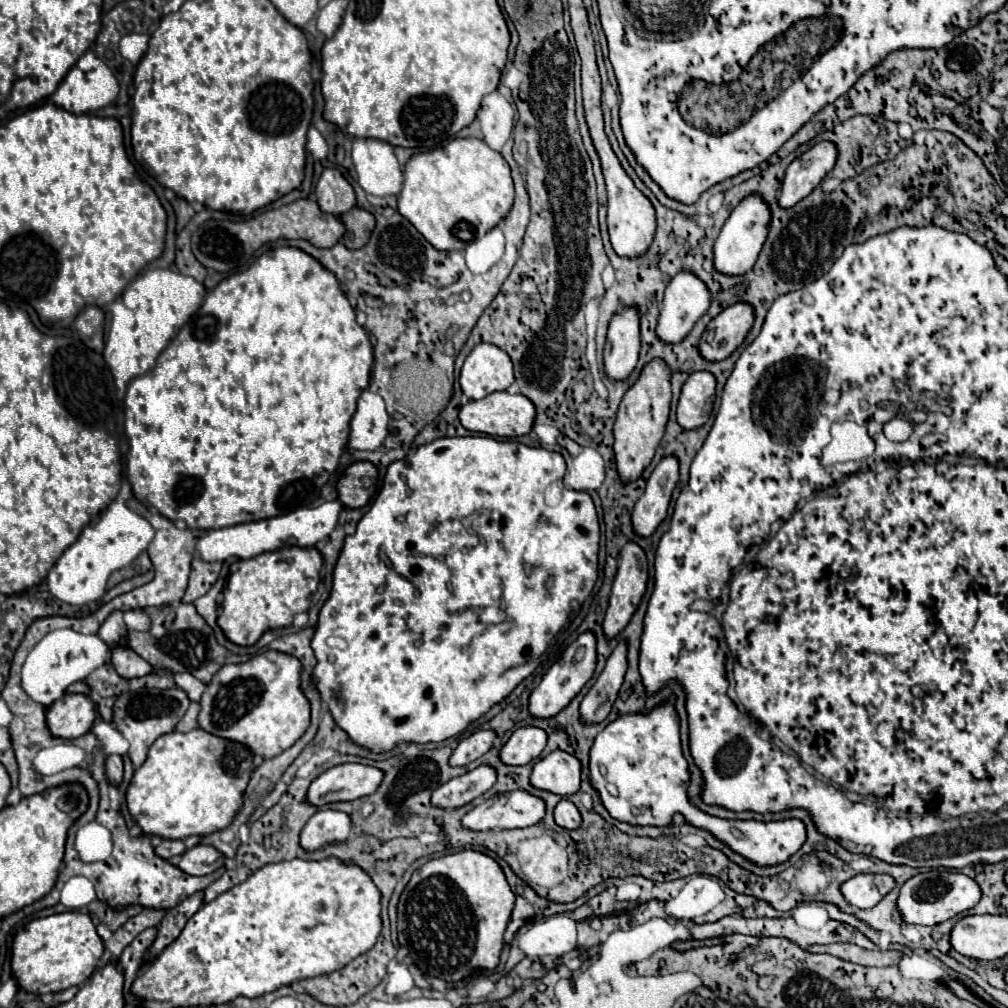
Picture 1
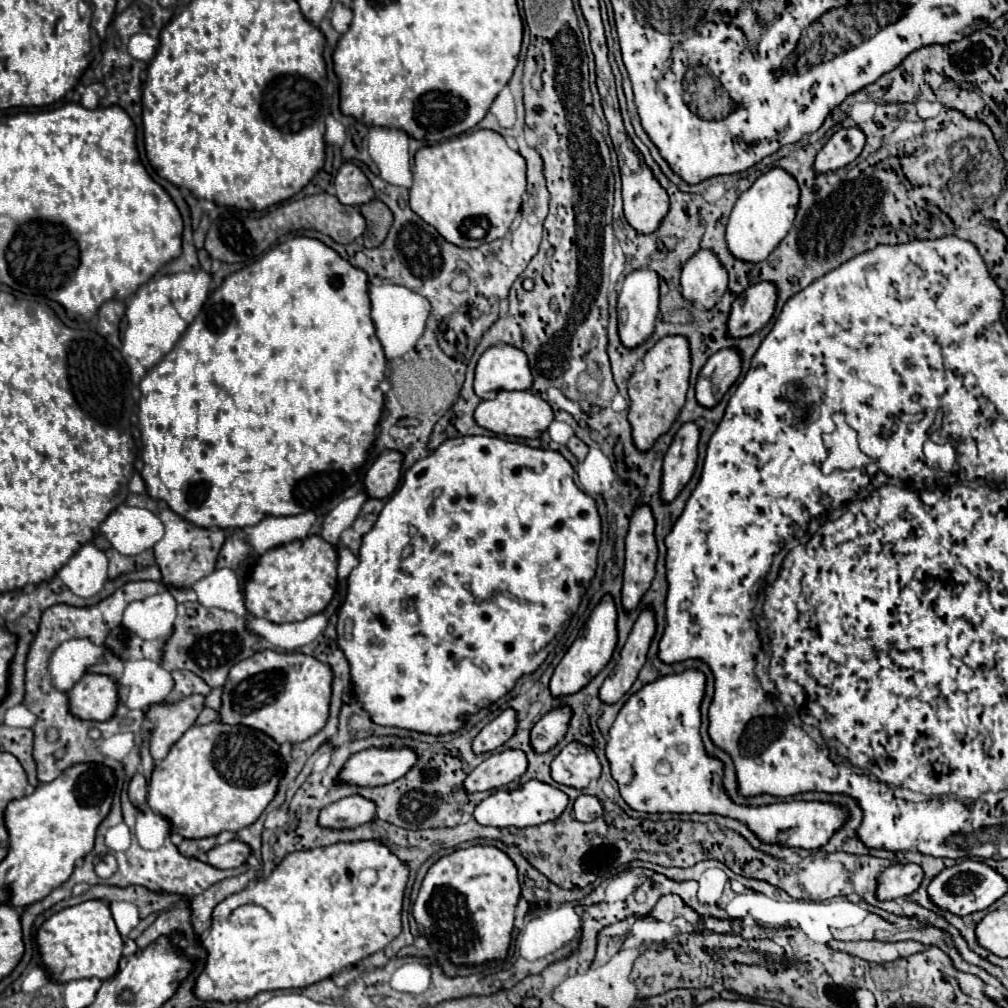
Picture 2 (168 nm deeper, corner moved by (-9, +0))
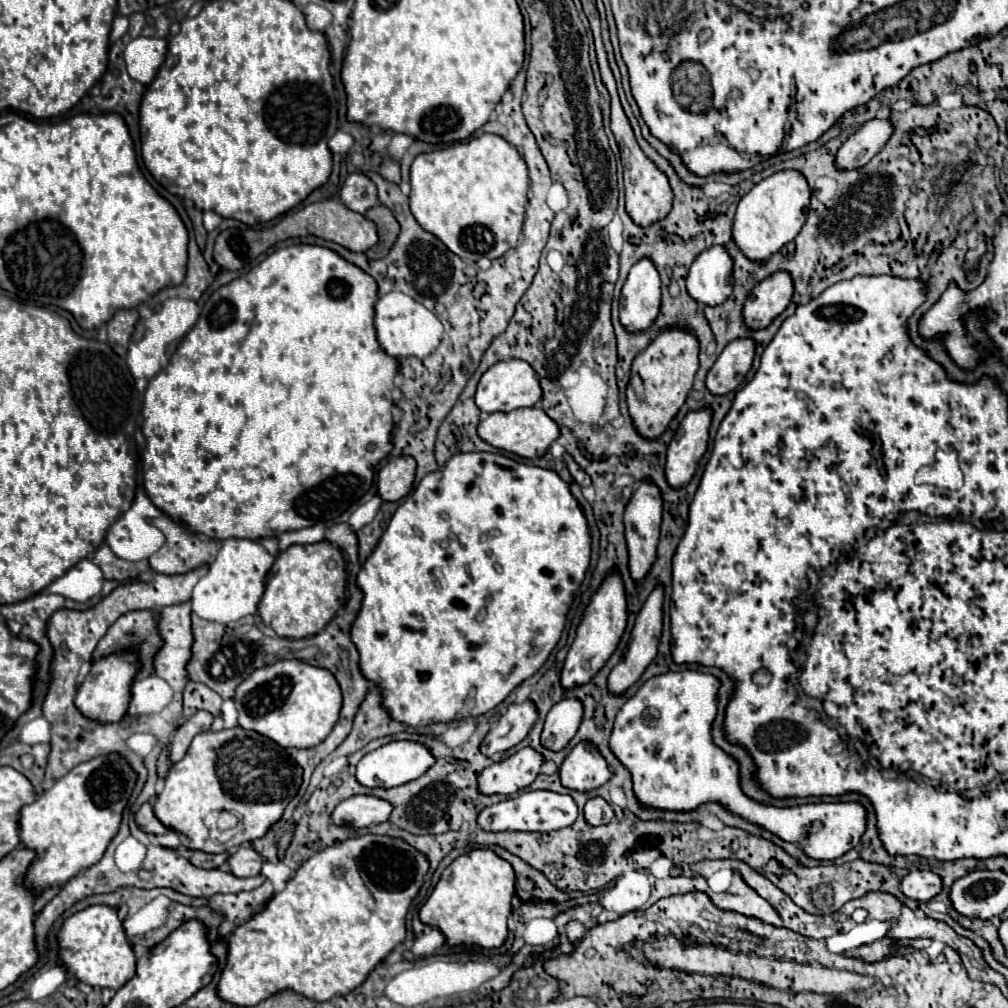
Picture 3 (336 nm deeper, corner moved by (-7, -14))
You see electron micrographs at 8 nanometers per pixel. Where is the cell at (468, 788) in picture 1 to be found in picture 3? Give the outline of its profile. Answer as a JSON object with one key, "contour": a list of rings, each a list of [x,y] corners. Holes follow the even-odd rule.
{"contour":[[[522,748],[502,762],[496,762],[482,770],[480,792],[482,794],[516,794],[530,786],[540,774],[544,756],[534,748]]]}

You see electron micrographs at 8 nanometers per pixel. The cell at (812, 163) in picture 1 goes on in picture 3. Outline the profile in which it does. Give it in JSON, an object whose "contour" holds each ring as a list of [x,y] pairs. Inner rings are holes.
{"contour":[[[872,118],[864,122],[838,150],[836,166],[842,170],[862,168],[888,142],[894,126],[890,118]]]}

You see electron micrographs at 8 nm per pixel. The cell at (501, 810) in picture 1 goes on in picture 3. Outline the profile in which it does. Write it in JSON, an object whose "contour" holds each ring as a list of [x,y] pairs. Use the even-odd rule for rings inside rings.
{"contour":[[[534,790],[522,792],[518,796],[506,798],[498,804],[484,808],[478,816],[478,824],[488,832],[502,832],[502,830],[522,830],[522,832],[550,832],[572,826],[578,818],[578,806],[570,794],[558,794],[550,790]]]}

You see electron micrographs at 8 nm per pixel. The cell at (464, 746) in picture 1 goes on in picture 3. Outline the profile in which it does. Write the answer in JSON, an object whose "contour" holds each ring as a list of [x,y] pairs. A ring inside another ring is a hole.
{"contour":[[[526,700],[522,704],[510,704],[506,714],[500,716],[496,726],[484,738],[482,754],[492,756],[496,752],[504,752],[516,746],[528,736],[536,720],[538,720],[538,710],[532,700]]]}

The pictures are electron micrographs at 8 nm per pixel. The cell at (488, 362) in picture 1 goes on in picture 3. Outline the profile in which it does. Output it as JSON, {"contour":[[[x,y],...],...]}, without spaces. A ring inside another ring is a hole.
{"contour":[[[502,360],[494,364],[478,382],[476,390],[476,404],[482,412],[510,412],[514,408],[522,406],[536,406],[542,400],[542,388],[540,380],[534,372],[534,368],[524,360]]]}

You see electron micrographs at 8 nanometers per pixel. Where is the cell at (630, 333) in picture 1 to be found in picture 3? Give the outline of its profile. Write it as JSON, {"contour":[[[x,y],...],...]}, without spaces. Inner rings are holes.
{"contour":[[[640,258],[628,272],[620,296],[620,320],[630,332],[646,330],[660,310],[660,276],[650,258]]]}

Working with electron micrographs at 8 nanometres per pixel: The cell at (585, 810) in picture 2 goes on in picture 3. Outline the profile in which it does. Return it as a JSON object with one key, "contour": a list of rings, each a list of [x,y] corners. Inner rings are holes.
{"contour":[[[600,796],[598,798],[590,798],[586,802],[586,806],[584,806],[584,818],[592,826],[608,824],[614,818],[614,810],[604,798],[600,798]]]}

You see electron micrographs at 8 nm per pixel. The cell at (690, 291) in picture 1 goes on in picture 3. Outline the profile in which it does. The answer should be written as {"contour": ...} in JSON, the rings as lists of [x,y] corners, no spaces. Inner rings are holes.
{"contour":[[[724,246],[704,250],[688,272],[686,288],[700,304],[722,304],[732,294],[732,258],[728,258],[728,250]]]}

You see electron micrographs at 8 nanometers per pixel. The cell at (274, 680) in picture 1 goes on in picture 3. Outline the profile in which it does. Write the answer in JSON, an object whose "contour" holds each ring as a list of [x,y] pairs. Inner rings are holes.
{"contour":[[[280,660],[254,670],[236,688],[234,702],[242,728],[260,732],[284,748],[312,748],[332,732],[342,708],[342,690],[330,670],[310,666],[302,660]]]}

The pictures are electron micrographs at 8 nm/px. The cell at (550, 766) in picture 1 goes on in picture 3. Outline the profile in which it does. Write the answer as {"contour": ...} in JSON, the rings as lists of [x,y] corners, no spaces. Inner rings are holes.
{"contour":[[[580,742],[566,756],[560,768],[560,778],[566,788],[588,792],[606,784],[612,778],[612,770],[596,746]]]}

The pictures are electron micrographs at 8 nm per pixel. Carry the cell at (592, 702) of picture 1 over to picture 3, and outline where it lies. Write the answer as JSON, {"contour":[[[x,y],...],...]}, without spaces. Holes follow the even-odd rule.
{"contour":[[[658,584],[652,594],[646,598],[642,610],[638,612],[636,618],[636,626],[632,630],[632,640],[628,644],[628,650],[624,654],[624,658],[612,668],[610,676],[608,676],[608,688],[612,694],[624,694],[626,688],[630,688],[640,676],[642,672],[648,668],[648,664],[652,662],[652,658],[656,656],[658,650],[658,642],[660,642],[660,634],[662,634],[662,602],[664,602],[664,586]]]}

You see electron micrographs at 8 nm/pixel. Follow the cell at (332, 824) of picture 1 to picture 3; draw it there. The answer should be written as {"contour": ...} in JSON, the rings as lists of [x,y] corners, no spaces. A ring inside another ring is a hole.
{"contour":[[[358,794],[346,798],[336,806],[336,810],[332,812],[332,822],[338,826],[352,824],[354,828],[362,828],[362,826],[386,822],[390,814],[392,814],[390,802],[384,802],[382,798],[370,794]]]}

